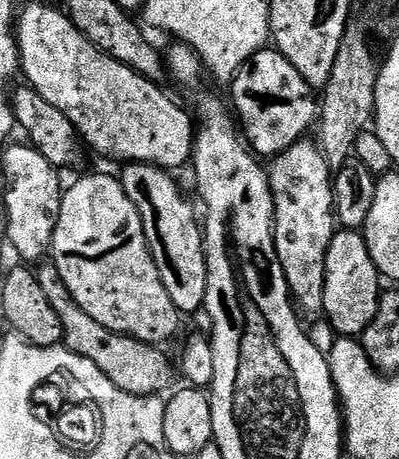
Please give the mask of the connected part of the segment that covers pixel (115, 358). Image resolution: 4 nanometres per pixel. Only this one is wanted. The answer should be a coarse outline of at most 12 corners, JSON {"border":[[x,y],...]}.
{"border":[[54,262],[37,275],[62,345],[128,395],[171,384],[162,347],[110,332],[77,306]]}

